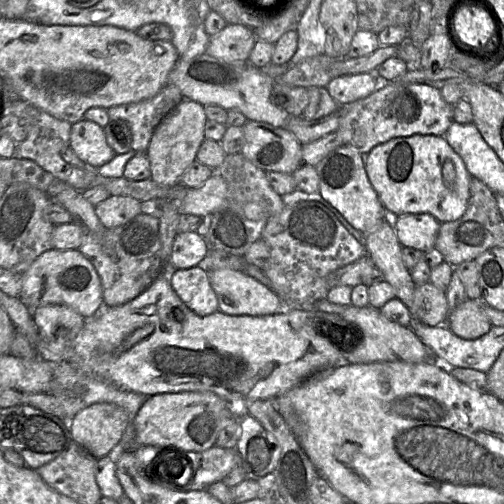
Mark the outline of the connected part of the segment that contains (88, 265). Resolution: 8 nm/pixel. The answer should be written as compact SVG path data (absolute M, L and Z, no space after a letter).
M50 249L38 256L21 274L19 298L31 310L48 305L65 305L83 318L92 317L102 306L102 287L94 266L78 249Z

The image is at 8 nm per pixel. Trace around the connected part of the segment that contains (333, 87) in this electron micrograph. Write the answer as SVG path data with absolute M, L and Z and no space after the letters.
M365 72L335 77L330 80L326 89L341 106L369 96L378 89L379 85L380 79Z

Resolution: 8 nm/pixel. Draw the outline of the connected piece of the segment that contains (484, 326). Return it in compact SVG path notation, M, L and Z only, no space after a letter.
M467 299L449 312L446 326L462 339L478 339L492 328L484 307L482 300Z

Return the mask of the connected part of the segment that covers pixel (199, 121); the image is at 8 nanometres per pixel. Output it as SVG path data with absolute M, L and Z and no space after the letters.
M183 99L174 110L162 119L155 128L146 150L150 162L150 178L154 182L167 187L179 184L185 170L196 160L200 144L206 139L204 136L206 121L204 106L188 99Z

